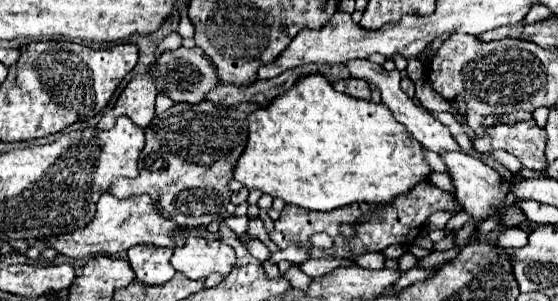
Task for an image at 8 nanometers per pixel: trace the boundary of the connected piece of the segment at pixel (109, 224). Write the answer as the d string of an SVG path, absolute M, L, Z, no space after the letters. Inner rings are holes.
M105 192L105 194L101 194L101 198L97 202L95 218L85 228L45 238L45 244L63 256L83 258L83 256L95 256L99 252L101 254L125 252L137 244L155 244L155 246L165 246L165 248L177 248L177 246L185 244L185 238L187 238L187 232L181 230L181 226L173 224L171 220L163 218L147 194L133 196L129 200L119 200Z

